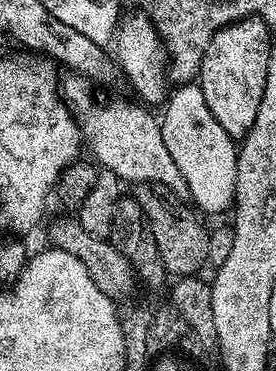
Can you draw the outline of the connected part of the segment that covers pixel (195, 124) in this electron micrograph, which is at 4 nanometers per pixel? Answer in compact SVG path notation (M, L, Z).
M199 83L179 85L169 95L162 111L162 138L166 142L166 150L170 150L170 158L174 158L178 170L182 170L182 178L186 178L188 196L193 200L191 203L201 213L224 212L227 208L229 211L236 198L238 144L226 134L226 130L222 130L222 126L218 126L218 118L210 114L210 106L206 106L206 98L202 98Z

